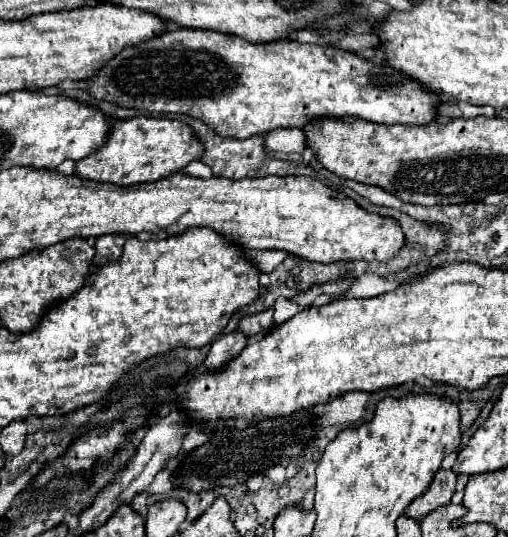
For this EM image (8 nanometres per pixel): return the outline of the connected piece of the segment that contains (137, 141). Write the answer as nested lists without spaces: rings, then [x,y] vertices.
[[[136,116],[128,120],[114,120],[104,148],[76,162],[74,174],[86,180],[110,182],[118,186],[134,186],[140,182],[154,182],[166,178],[174,172],[182,172],[184,166],[192,160],[198,160],[202,152],[204,146],[194,136],[192,128],[182,124],[180,120]]]

